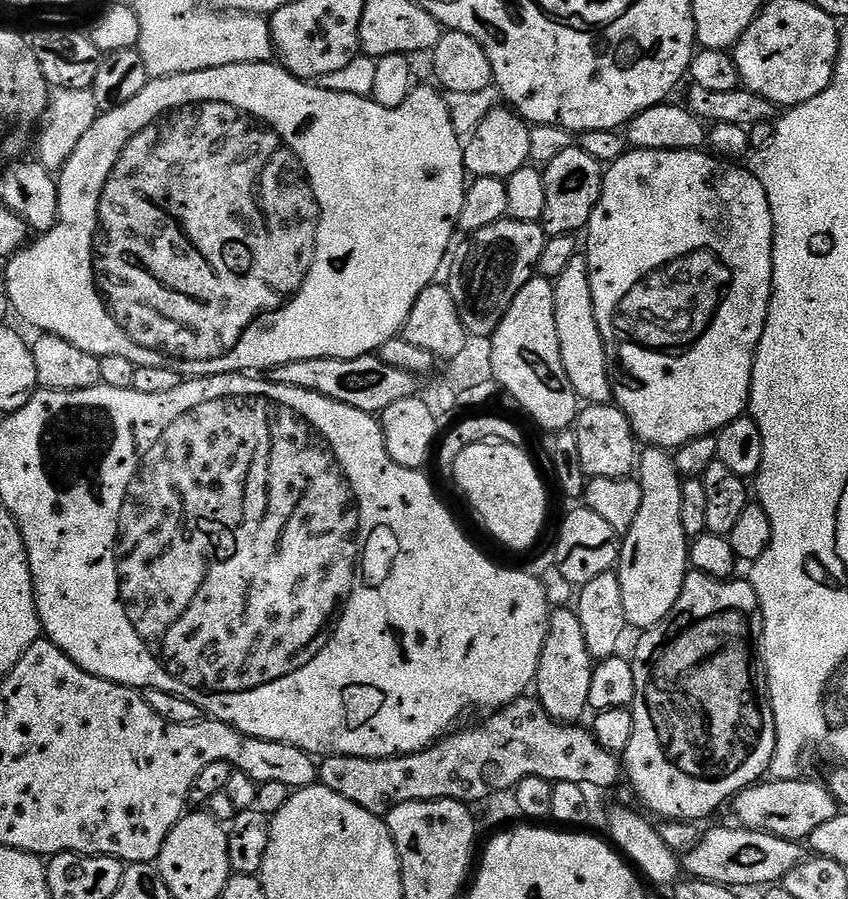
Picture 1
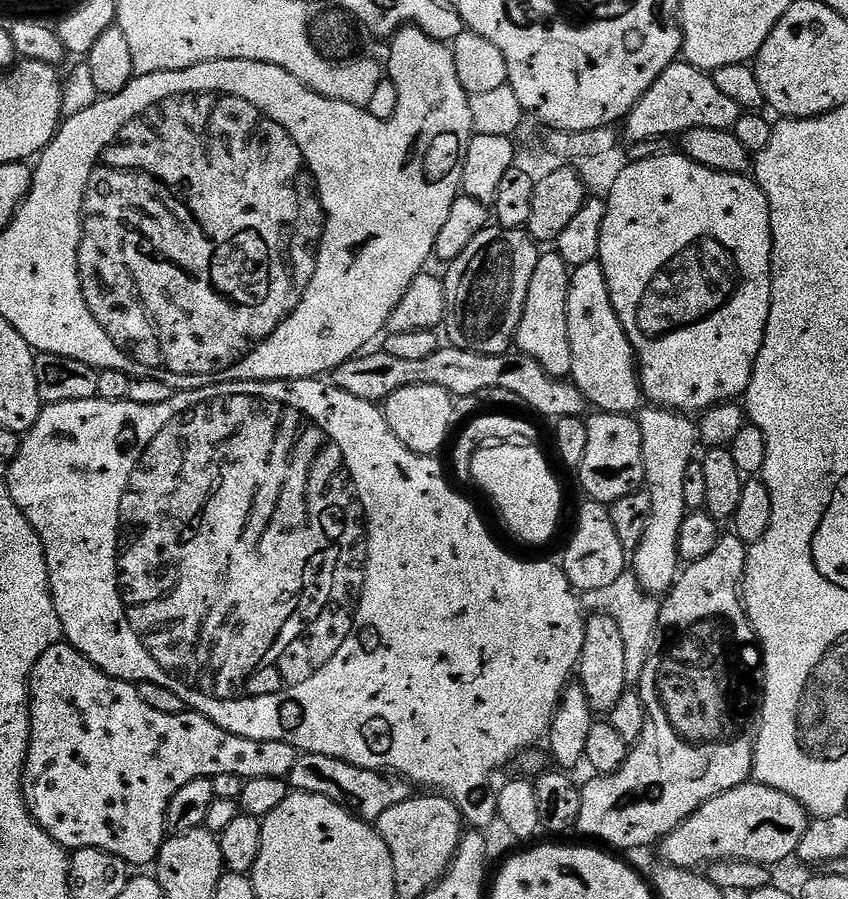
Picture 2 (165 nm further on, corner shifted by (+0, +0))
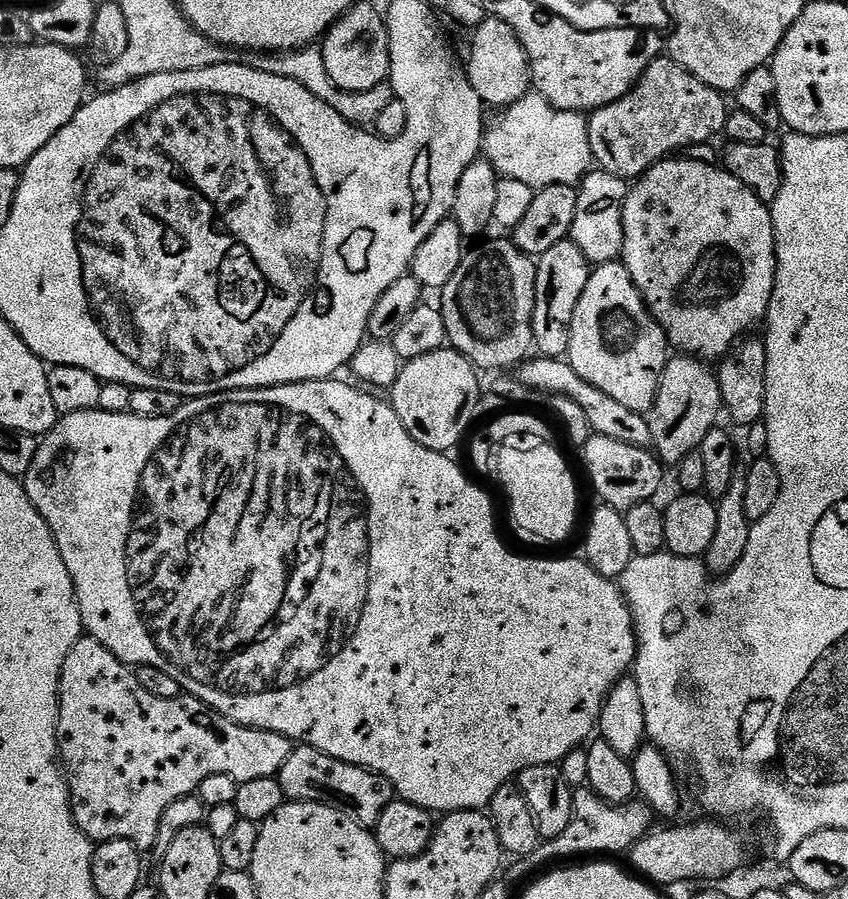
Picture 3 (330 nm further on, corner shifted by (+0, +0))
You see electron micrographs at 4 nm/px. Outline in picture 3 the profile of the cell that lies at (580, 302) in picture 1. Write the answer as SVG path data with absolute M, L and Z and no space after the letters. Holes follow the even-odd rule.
M624 263L597 264L589 271L586 290L582 290L578 306L574 306L566 359L579 376L590 382L590 386L598 386L598 390L610 394L610 398L615 398L617 402L622 402L622 406L635 412L651 412L662 370L666 370L670 359L670 345L666 334L644 304L642 294L638 286L634 286L634 278L630 278Z

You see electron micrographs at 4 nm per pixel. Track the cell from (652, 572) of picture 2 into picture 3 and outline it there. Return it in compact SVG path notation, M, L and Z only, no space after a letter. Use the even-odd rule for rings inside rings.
M676 354L669 359L668 365L666 366L666 370L662 370L662 378L658 382L658 394L656 395L656 401L654 402L654 406L652 407L651 412L647 413L648 425L650 426L650 438L652 439L651 447L654 449L657 456L660 457L661 461L665 465L675 466L682 462L682 458L686 458L686 454L690 454L691 452L697 451L700 447L700 443L702 442L702 438L706 438L706 434L710 434L710 430L712 428L717 427L718 421L716 420L719 416L722 416L722 405L720 402L720 387L718 386L718 382L716 381L716 372L713 371L707 363L701 362L691 356L686 356L683 354Z

